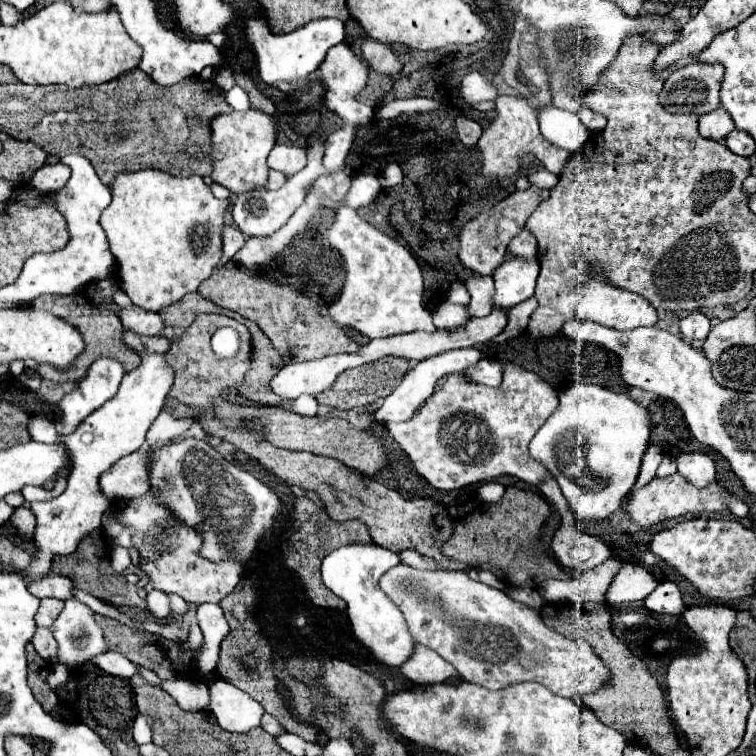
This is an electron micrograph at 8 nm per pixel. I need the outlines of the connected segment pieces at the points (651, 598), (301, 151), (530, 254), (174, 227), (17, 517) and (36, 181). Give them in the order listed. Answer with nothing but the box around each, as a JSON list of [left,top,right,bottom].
[[645,582,685,614],[267,142,307,176],[509,230,537,260],[99,170,229,312],[9,506,35,536],[31,162,71,192]]

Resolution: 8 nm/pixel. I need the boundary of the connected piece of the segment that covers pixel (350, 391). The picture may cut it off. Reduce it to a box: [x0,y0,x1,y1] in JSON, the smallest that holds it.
[317,356,411,408]

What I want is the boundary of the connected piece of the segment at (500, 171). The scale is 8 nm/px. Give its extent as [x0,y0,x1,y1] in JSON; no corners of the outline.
[477,96,573,178]

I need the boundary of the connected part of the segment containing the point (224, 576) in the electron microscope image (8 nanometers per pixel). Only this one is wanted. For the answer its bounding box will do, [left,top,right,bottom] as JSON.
[117,494,244,604]

